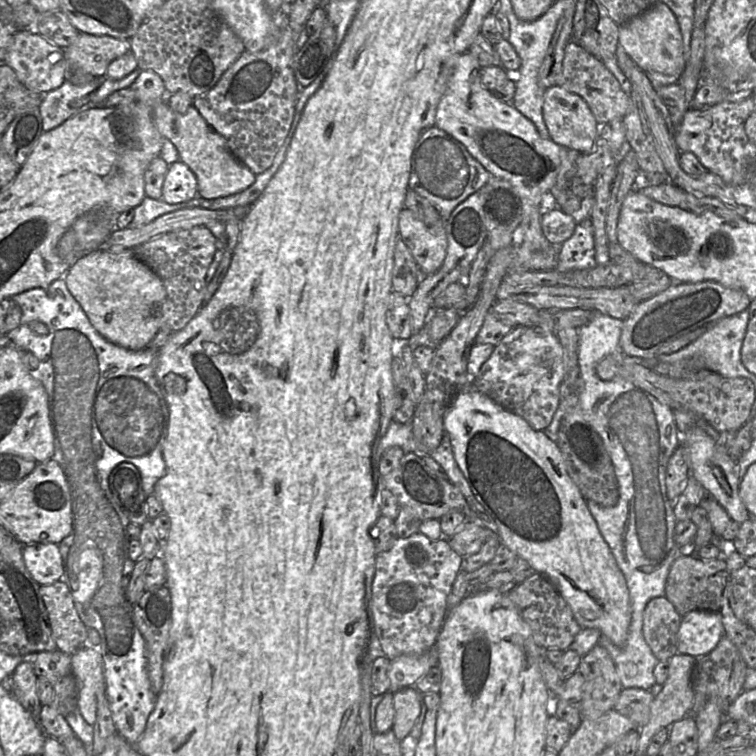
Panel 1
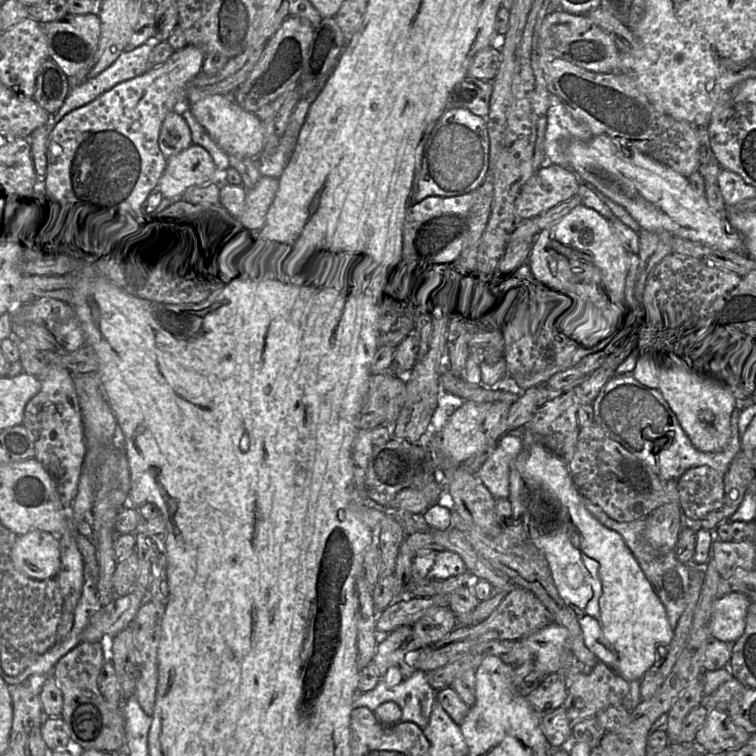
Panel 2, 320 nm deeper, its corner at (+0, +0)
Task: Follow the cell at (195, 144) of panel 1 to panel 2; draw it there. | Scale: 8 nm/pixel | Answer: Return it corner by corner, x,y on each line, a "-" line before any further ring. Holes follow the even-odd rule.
209,95
186,103
213,141
228,155
258,157
264,147
263,126
254,113
243,110
231,96

